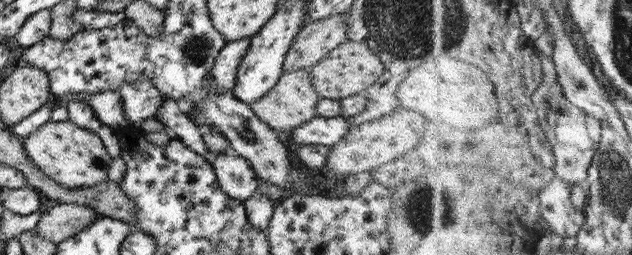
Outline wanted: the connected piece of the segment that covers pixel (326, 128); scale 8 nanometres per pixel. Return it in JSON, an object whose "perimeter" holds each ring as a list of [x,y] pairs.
{"perimeter":[[[341,115],[332,118],[315,116],[313,119],[290,130],[289,137],[297,146],[325,145],[330,146],[338,142],[351,127],[348,120]]]}

